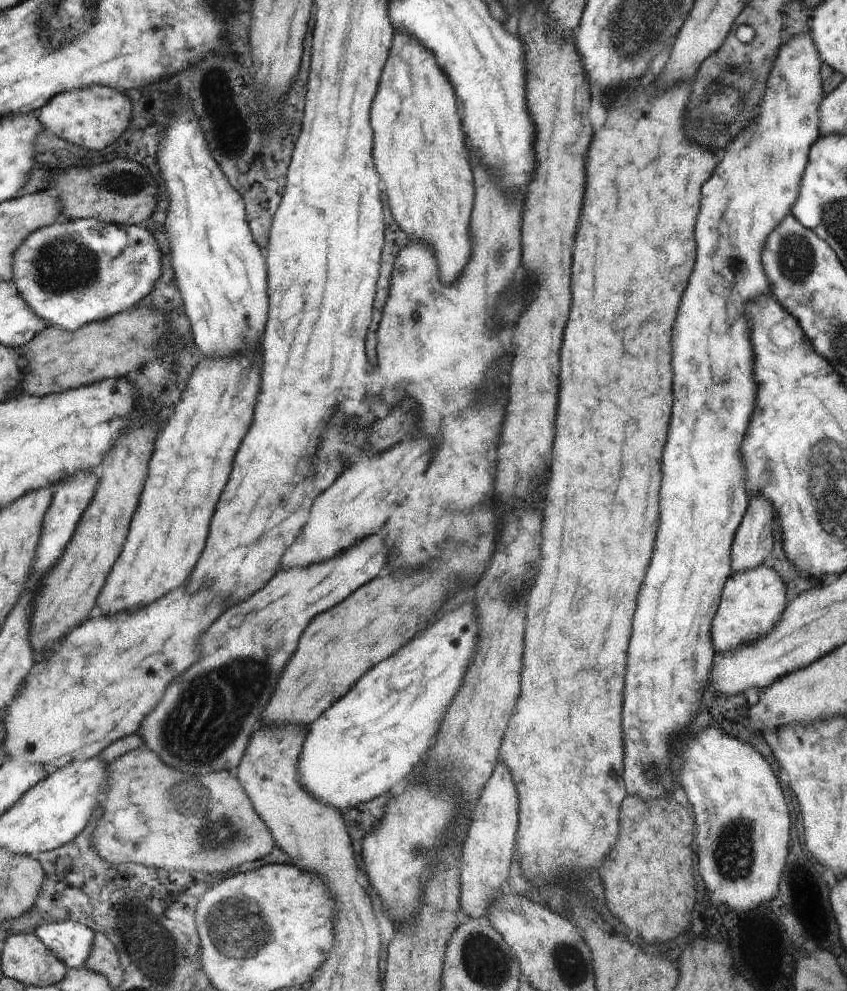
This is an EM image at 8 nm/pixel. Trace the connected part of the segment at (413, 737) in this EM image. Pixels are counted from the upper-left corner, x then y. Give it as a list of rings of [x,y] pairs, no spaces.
[[[470,604],[446,614],[398,652],[362,676],[351,691],[306,728],[299,762],[301,784],[324,804],[350,808],[390,792],[420,762],[446,706],[458,692],[476,650],[476,620]]]

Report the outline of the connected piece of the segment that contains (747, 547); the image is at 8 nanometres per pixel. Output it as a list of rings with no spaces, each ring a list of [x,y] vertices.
[[[762,492],[753,494],[744,522],[733,540],[732,566],[734,571],[752,570],[772,556],[774,508]]]

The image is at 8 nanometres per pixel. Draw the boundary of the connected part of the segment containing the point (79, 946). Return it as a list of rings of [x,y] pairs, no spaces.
[[[75,921],[43,925],[37,936],[71,969],[82,969],[93,956],[97,933]]]

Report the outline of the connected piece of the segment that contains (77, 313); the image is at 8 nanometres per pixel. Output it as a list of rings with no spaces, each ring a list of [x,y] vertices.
[[[64,220],[34,232],[21,248],[14,260],[14,282],[18,292],[26,298],[33,312],[42,316],[51,326],[78,332],[86,324],[112,319],[122,312],[130,311],[140,300],[150,296],[162,280],[164,254],[154,232],[144,226],[120,226],[100,220]]]

